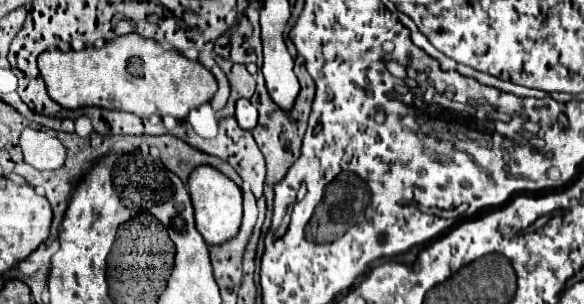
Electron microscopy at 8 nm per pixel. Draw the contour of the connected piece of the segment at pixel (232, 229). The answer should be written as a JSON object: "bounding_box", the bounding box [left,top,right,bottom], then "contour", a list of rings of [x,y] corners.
{"bounding_box":[189,166,241,244],"contour":[[[199,166],[195,172],[189,176],[189,194],[191,202],[195,208],[195,222],[199,234],[205,238],[207,244],[223,244],[231,240],[241,226],[241,190],[233,180],[227,180],[221,172],[215,172],[211,166]]]}

